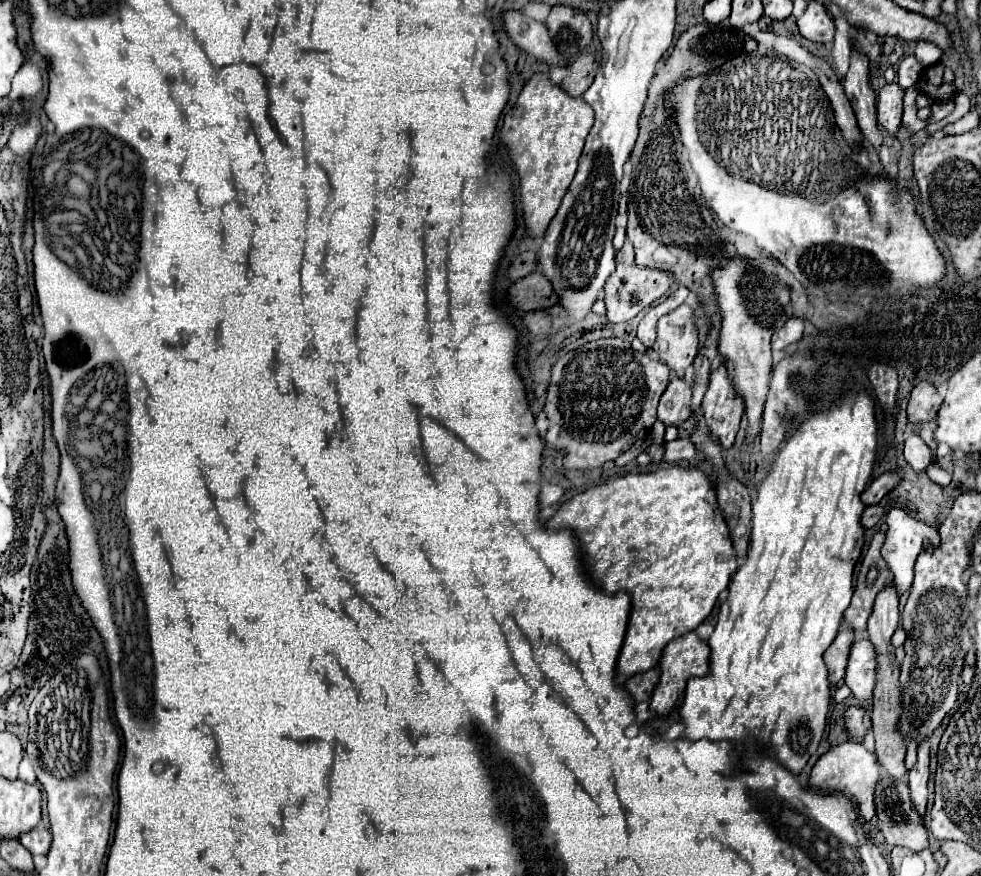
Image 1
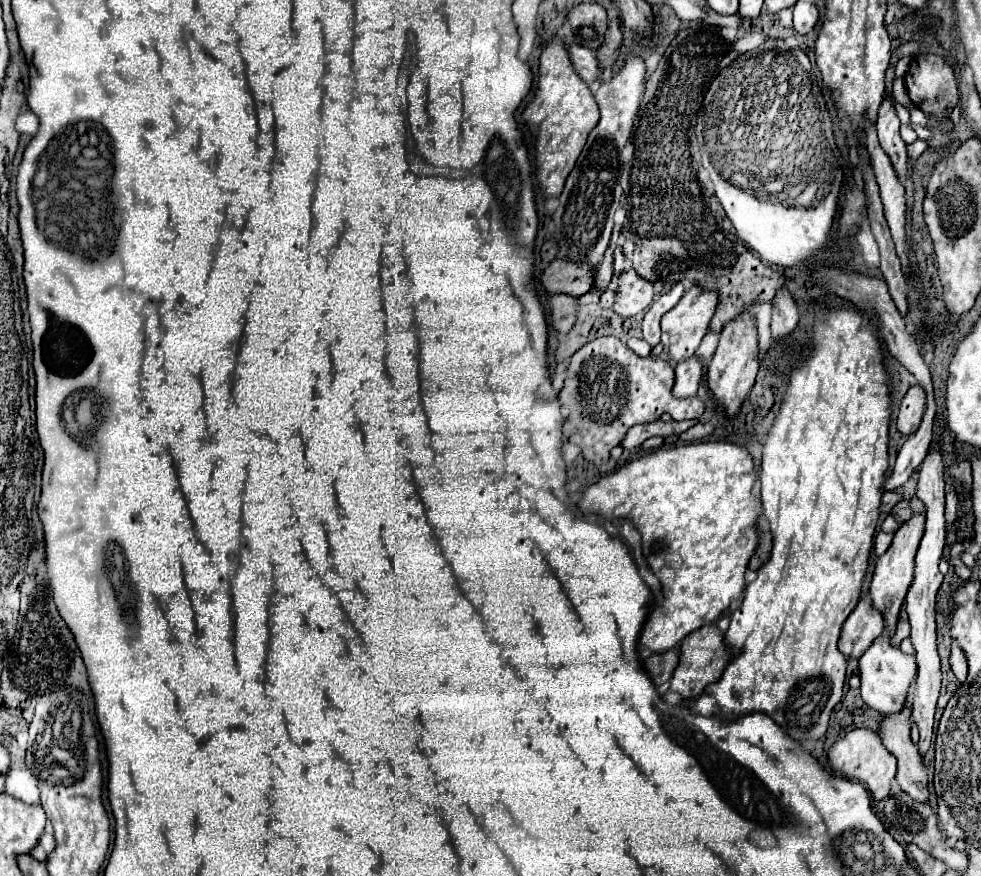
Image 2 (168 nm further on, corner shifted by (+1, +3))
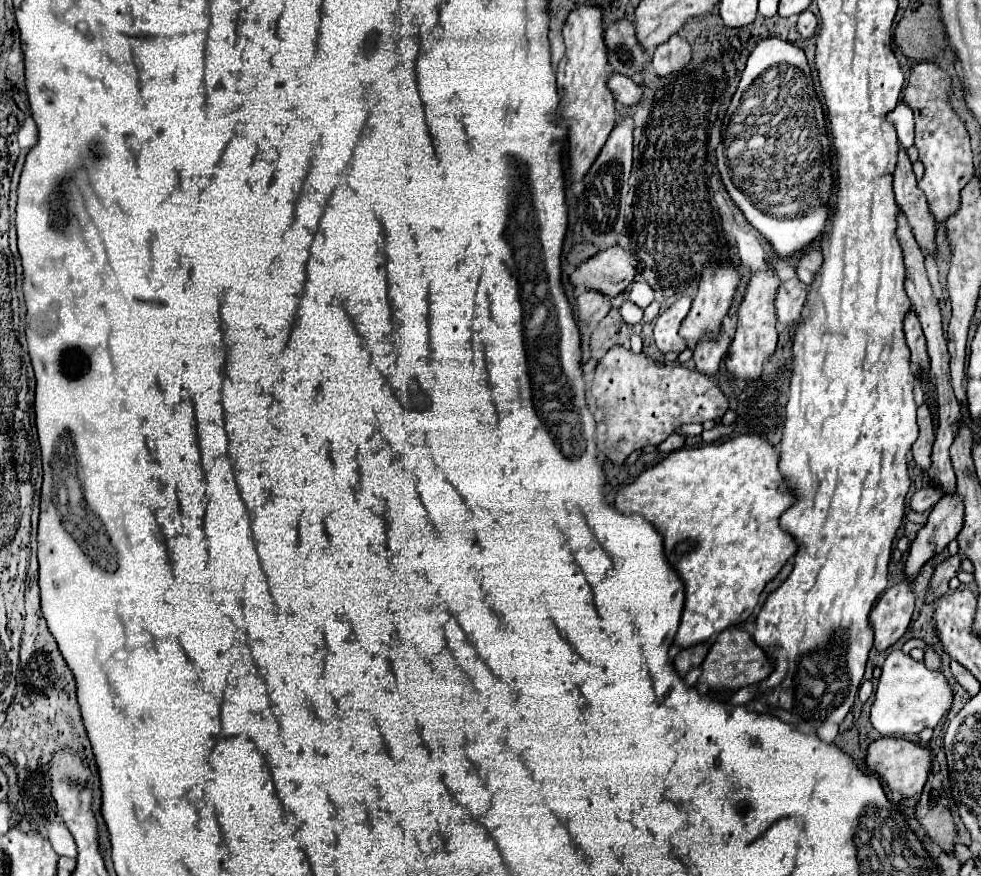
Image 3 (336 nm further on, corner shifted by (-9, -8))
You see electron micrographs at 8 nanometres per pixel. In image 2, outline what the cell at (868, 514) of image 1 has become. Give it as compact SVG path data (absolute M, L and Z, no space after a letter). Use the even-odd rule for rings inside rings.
M885 492L883 502L881 502L881 512L889 512L899 500L903 500L901 492Z

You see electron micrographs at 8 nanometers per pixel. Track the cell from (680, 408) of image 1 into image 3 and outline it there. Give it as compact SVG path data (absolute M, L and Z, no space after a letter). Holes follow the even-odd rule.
M719 333L717 341L703 339L699 343L699 347L693 351L695 371L699 371L699 373L703 373L707 377L713 377L717 373L717 369L719 369L719 363L723 359L723 355L729 349L729 343L731 343L731 339L725 333Z

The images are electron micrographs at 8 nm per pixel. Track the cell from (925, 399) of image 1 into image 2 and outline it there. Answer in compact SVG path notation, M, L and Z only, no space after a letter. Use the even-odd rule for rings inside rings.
M911 386L909 392L905 394L901 408L899 408L899 418L897 418L897 430L903 436L911 436L917 432L921 416L925 410L925 392L921 386Z

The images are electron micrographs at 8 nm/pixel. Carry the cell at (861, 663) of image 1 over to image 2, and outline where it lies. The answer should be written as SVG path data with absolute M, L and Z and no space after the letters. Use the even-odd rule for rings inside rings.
M883 632L871 644L871 648L861 656L859 668L861 668L861 674L859 674L861 696L869 708L877 710L881 716L891 716L905 708L911 682L917 676L917 662L915 662L915 656L905 654L901 648L889 644L889 632Z

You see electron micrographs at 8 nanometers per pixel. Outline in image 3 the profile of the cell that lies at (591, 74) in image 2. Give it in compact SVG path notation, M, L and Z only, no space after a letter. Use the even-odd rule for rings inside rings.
M611 73L609 75L607 89L623 105L635 105L639 101L639 97L641 97L641 89L635 85L635 81L631 77L621 75L621 73Z

